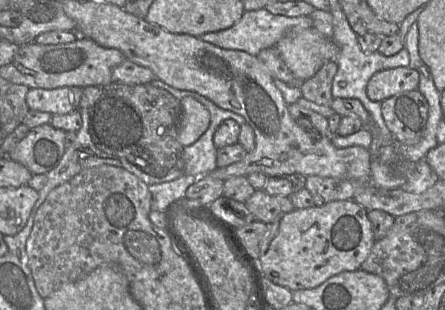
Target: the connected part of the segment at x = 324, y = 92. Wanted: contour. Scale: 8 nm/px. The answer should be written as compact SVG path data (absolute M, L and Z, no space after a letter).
M336 61L323 64L312 77L302 83L302 97L319 105L330 106L334 99L331 92L332 81L337 69Z

